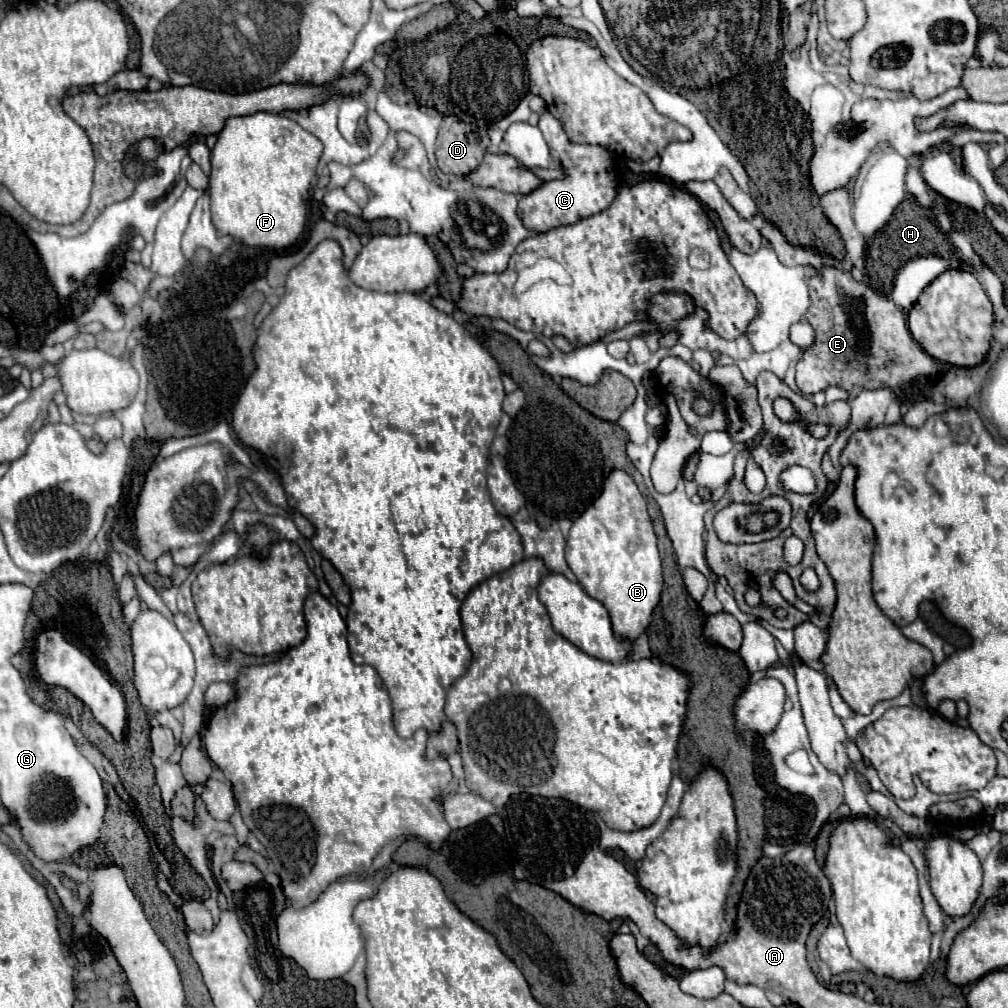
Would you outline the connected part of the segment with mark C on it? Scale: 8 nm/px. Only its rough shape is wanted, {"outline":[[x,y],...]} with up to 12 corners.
{"outline":[[551,112],[539,128],[561,180],[519,198],[533,232],[575,224],[615,200],[603,146],[573,144]]}

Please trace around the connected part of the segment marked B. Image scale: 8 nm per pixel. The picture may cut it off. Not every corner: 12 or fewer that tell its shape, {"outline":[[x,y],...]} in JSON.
{"outline":[[613,470],[565,558],[637,640],[661,600],[647,504]]}

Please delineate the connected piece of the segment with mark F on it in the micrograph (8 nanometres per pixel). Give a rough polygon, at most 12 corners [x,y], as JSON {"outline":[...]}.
{"outline":[[309,116],[229,118],[211,152],[213,226],[239,246],[293,246],[323,164],[369,146]]}

